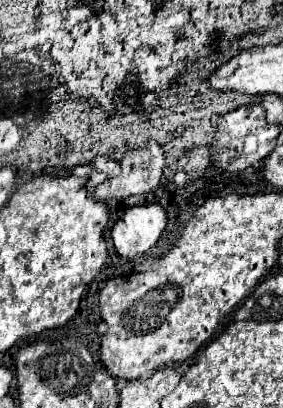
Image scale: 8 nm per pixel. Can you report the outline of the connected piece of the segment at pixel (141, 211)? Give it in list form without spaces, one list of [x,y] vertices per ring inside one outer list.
[[[161,205],[131,207],[111,229],[115,251],[125,259],[143,255],[159,241],[165,227],[167,213]]]

